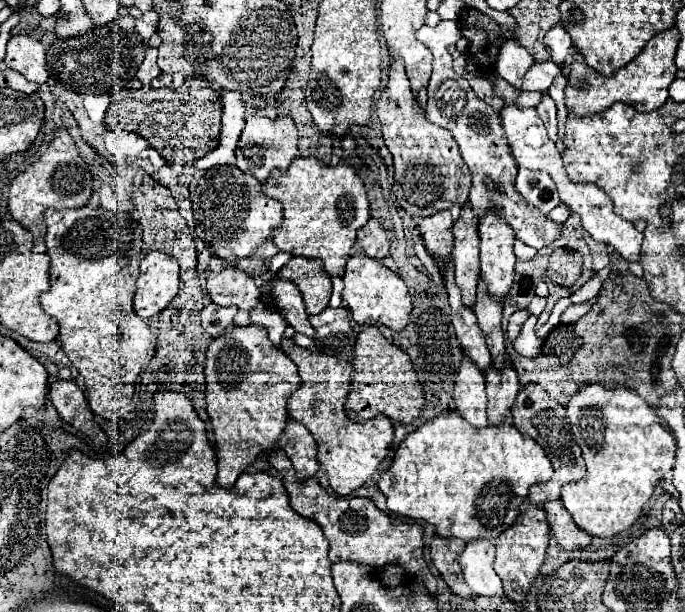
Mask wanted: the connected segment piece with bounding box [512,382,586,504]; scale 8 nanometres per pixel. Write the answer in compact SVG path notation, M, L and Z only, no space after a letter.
M528 382L528 386L522 386L520 394L516 396L516 402L512 406L512 418L514 418L514 426L522 434L532 436L546 450L546 454L550 456L552 466L554 466L554 474L548 482L534 484L530 488L528 500L536 502L536 504L544 504L552 498L560 498L560 488L568 482L580 480L584 476L584 468L586 468L584 460L582 460L582 452L580 452L576 440L572 438L572 428L570 428L570 422L568 422L568 416L566 416L566 406L554 402L548 396L546 388L538 386L534 382Z

